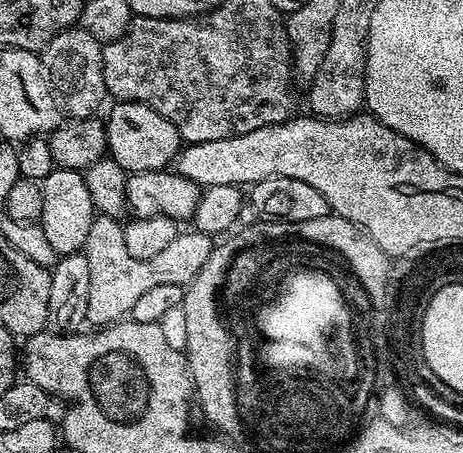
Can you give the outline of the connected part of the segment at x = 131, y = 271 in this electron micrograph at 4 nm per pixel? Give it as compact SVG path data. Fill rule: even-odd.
M99 215L88 230L88 242L84 254L88 258L88 314L87 321L94 326L109 326L129 317L132 306L140 294L152 290L152 286L189 286L204 270L204 262L216 247L211 237L197 230L183 231L157 256L138 260L128 254L123 225L117 219Z

